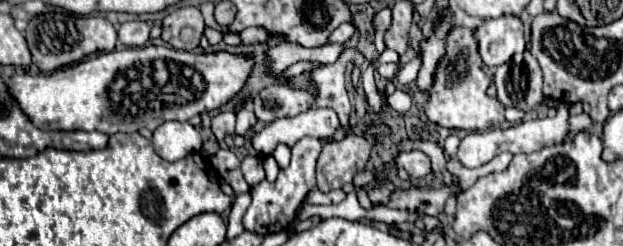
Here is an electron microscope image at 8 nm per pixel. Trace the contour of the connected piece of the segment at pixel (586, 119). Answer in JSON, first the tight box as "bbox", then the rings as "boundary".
{"bbox":[570,113,592,131],"boundary":[[[582,113],[582,115],[572,117],[572,119],[570,119],[570,125],[572,125],[572,131],[590,131],[592,119],[590,119],[590,115]]]}

